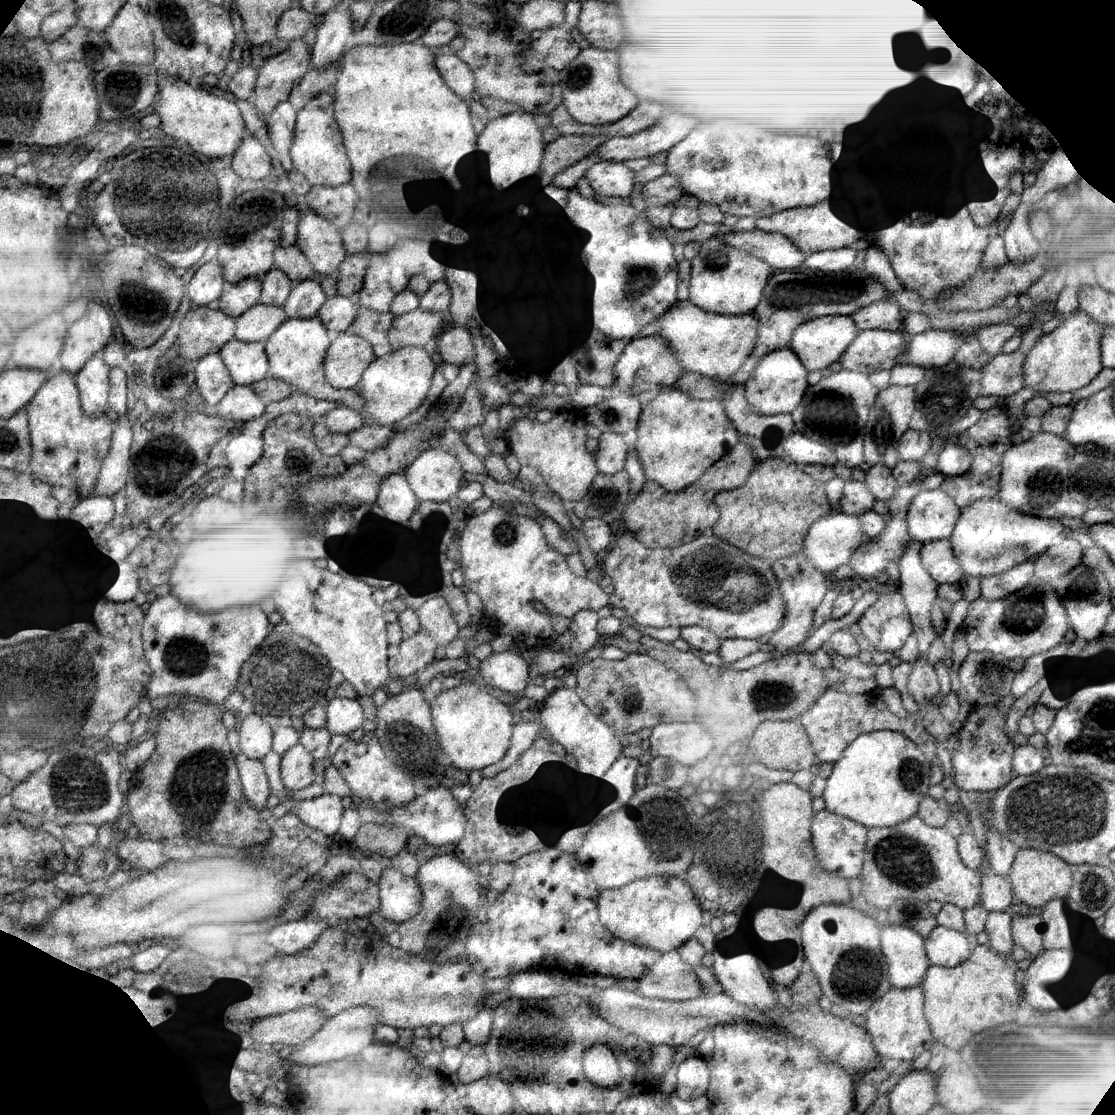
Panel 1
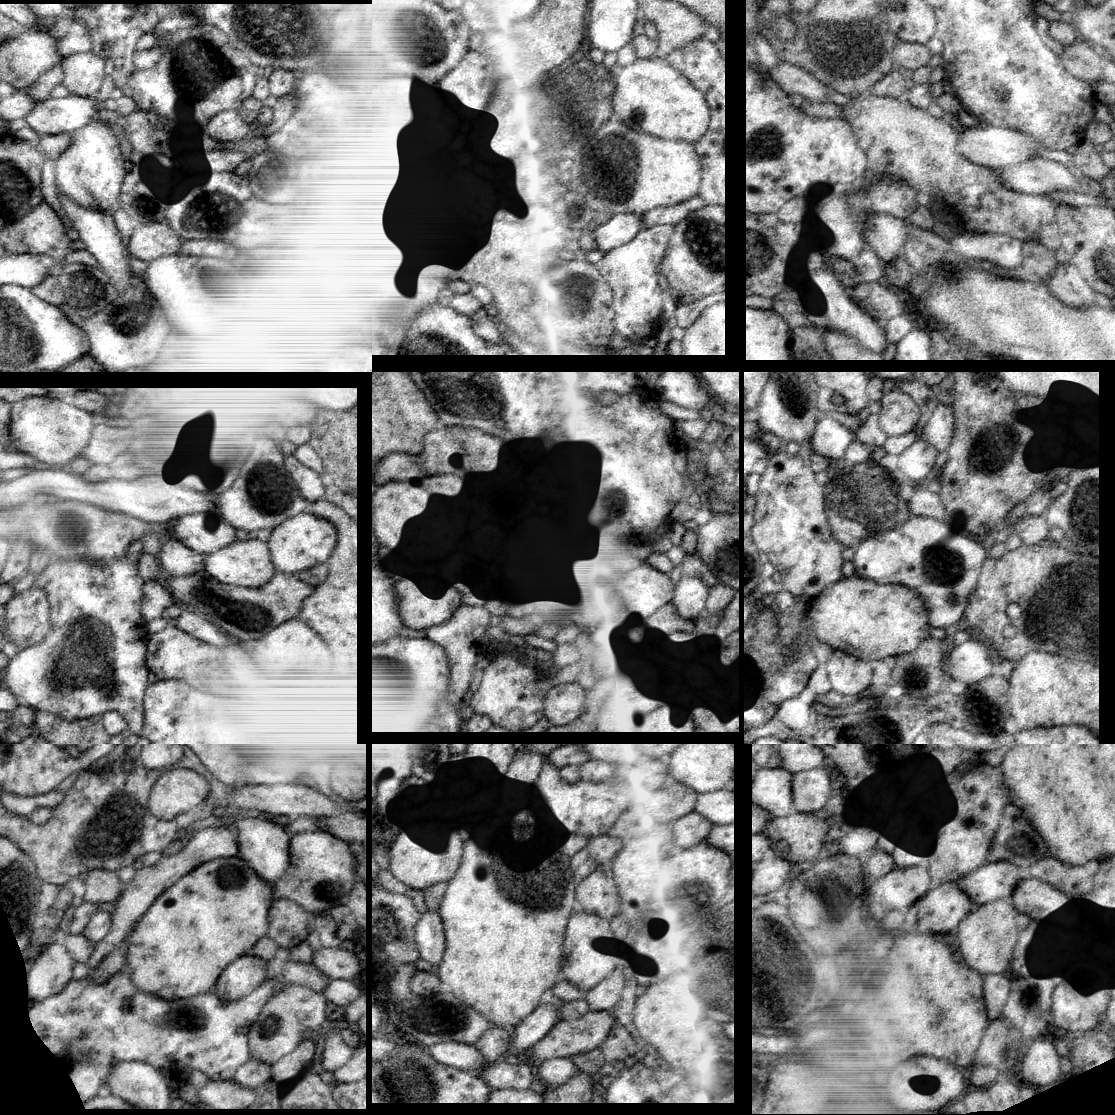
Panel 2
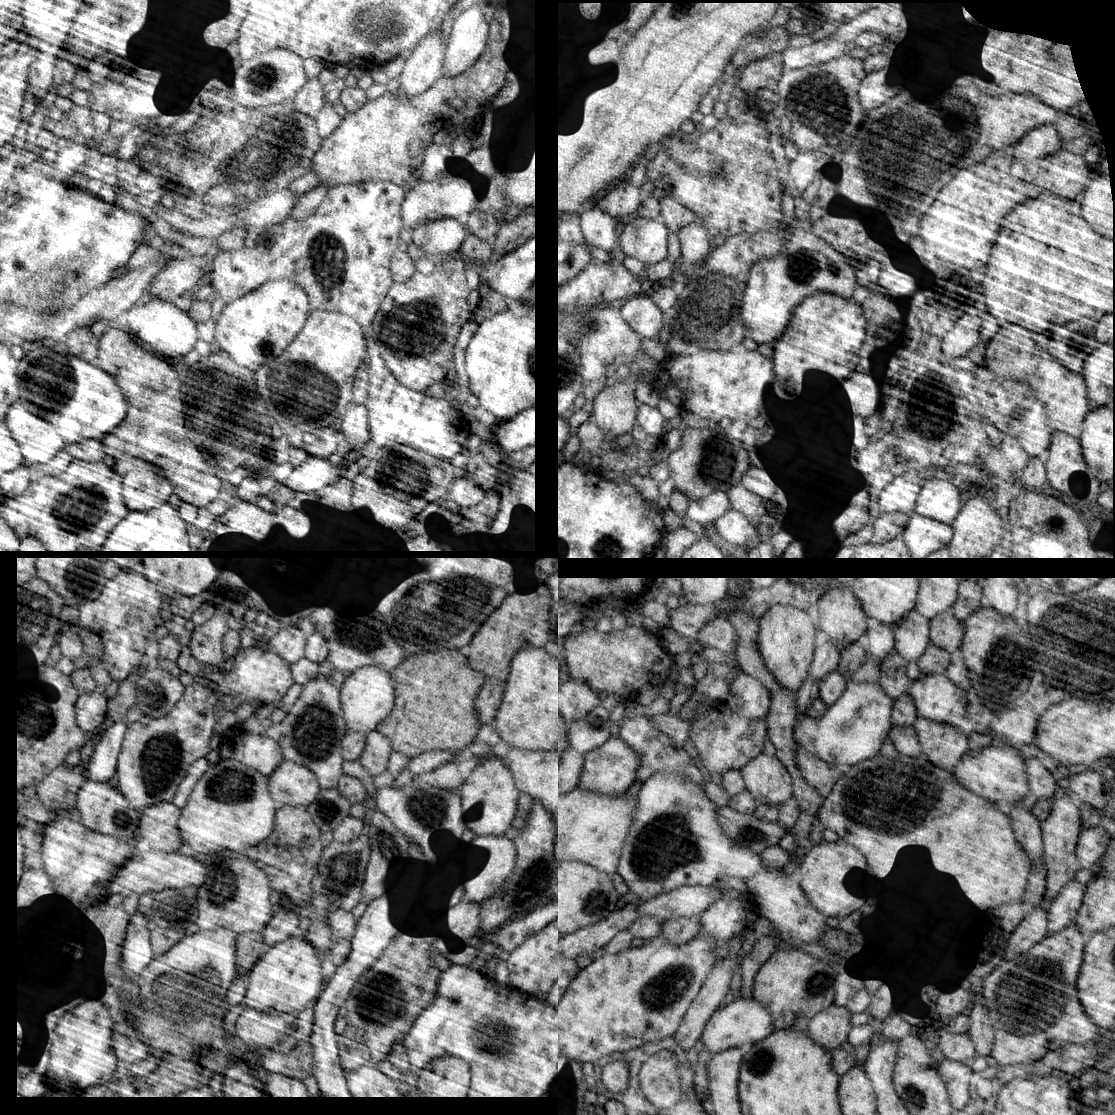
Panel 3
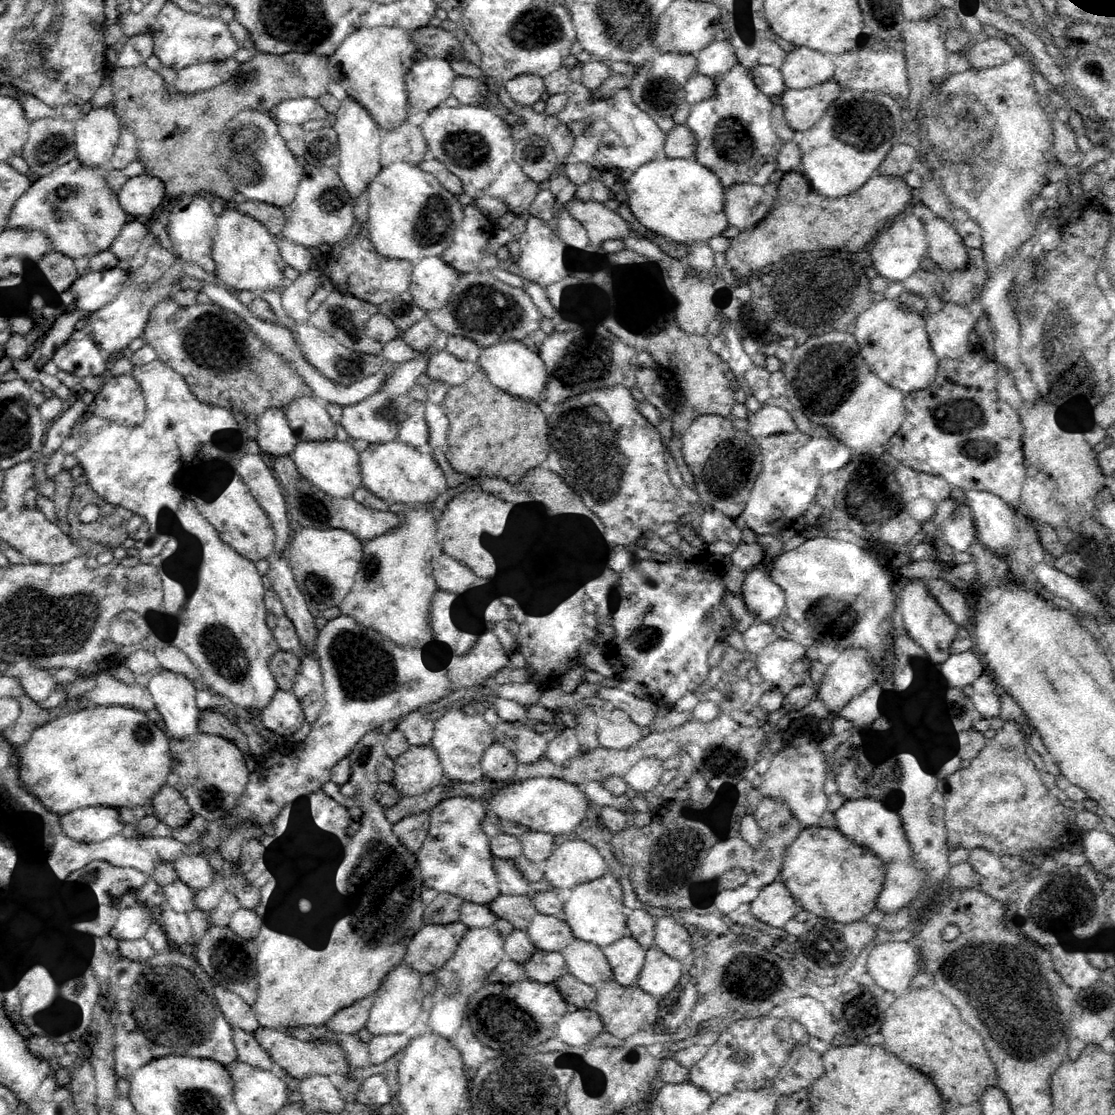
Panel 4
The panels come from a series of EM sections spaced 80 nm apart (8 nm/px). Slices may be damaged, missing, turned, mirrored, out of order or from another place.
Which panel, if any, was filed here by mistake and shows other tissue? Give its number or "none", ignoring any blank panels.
none

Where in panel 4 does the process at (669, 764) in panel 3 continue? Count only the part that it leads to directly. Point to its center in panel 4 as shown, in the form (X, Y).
(486, 657)

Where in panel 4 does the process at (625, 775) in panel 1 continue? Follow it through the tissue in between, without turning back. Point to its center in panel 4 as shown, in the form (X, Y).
(768, 420)

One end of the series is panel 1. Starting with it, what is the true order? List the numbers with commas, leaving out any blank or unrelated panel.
1, 2, 3, 4

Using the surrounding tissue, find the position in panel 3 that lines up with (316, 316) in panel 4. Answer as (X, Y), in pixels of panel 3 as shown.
(343, 894)

